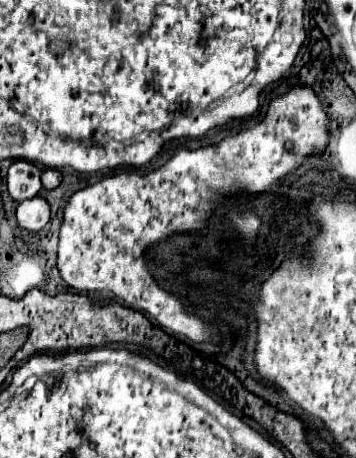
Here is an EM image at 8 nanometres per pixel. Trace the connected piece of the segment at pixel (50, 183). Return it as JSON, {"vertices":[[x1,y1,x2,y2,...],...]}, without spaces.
{"vertices":[[45,169,43,175,41,175,41,181,43,181,45,189,55,189,61,183,61,171,57,171,57,169]]}

